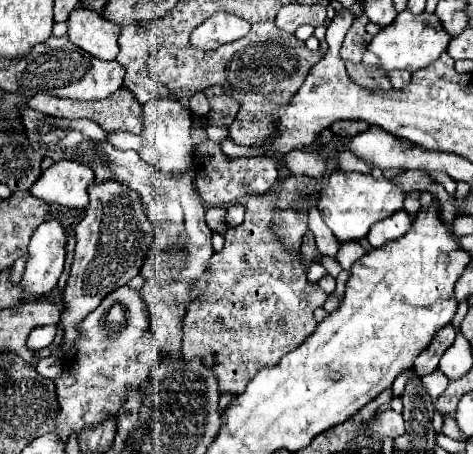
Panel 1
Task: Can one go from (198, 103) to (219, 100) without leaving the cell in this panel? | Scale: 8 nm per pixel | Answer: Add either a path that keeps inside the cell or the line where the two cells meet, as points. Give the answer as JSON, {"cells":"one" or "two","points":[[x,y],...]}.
{"cells":"two","points":[[204,91],[204,94],[206,95],[206,98],[208,99],[210,105],[210,111],[208,117],[206,118]]}

